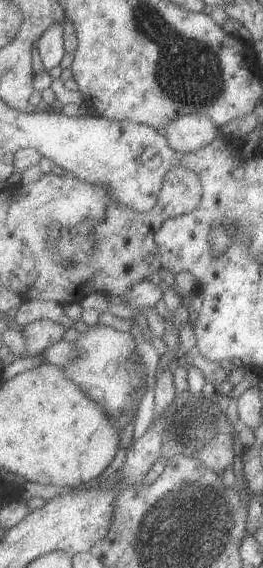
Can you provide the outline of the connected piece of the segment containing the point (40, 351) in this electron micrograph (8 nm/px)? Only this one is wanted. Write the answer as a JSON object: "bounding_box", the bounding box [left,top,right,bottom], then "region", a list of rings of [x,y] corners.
{"bounding_box":[23,318,67,357],"region":[[[42,318],[27,325],[23,332],[27,337],[27,343],[29,343],[27,356],[37,357],[37,355],[43,355],[55,343],[63,341],[67,329],[53,319]]]}

